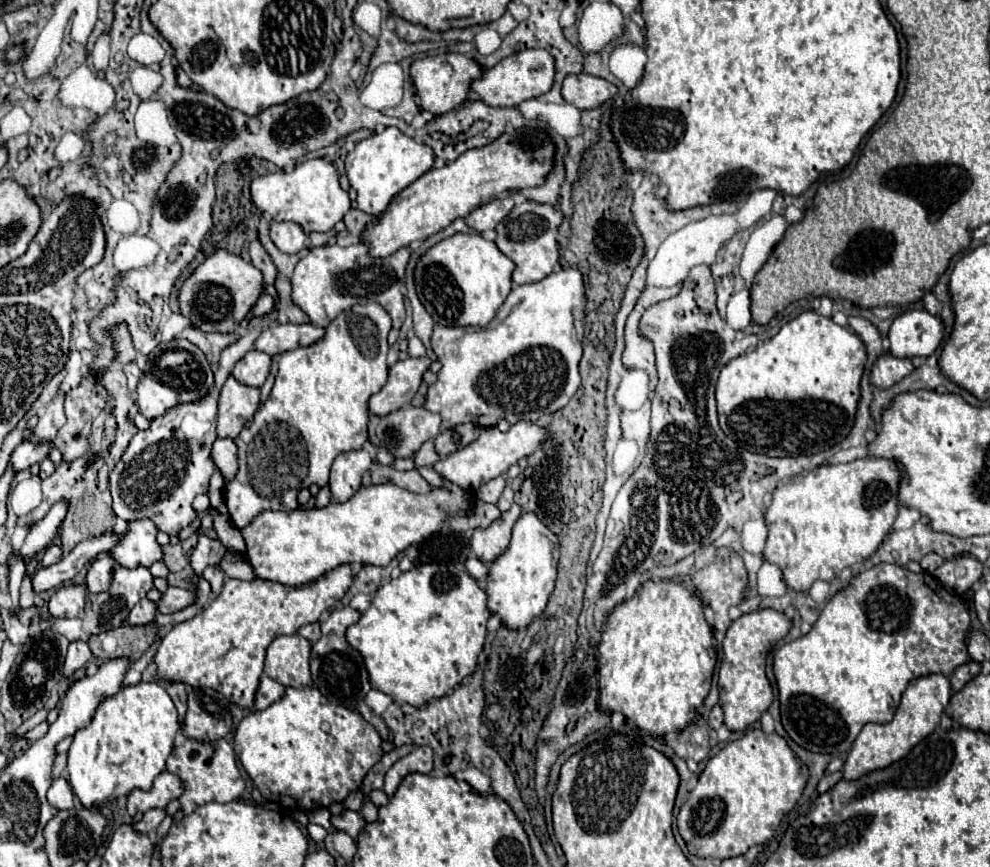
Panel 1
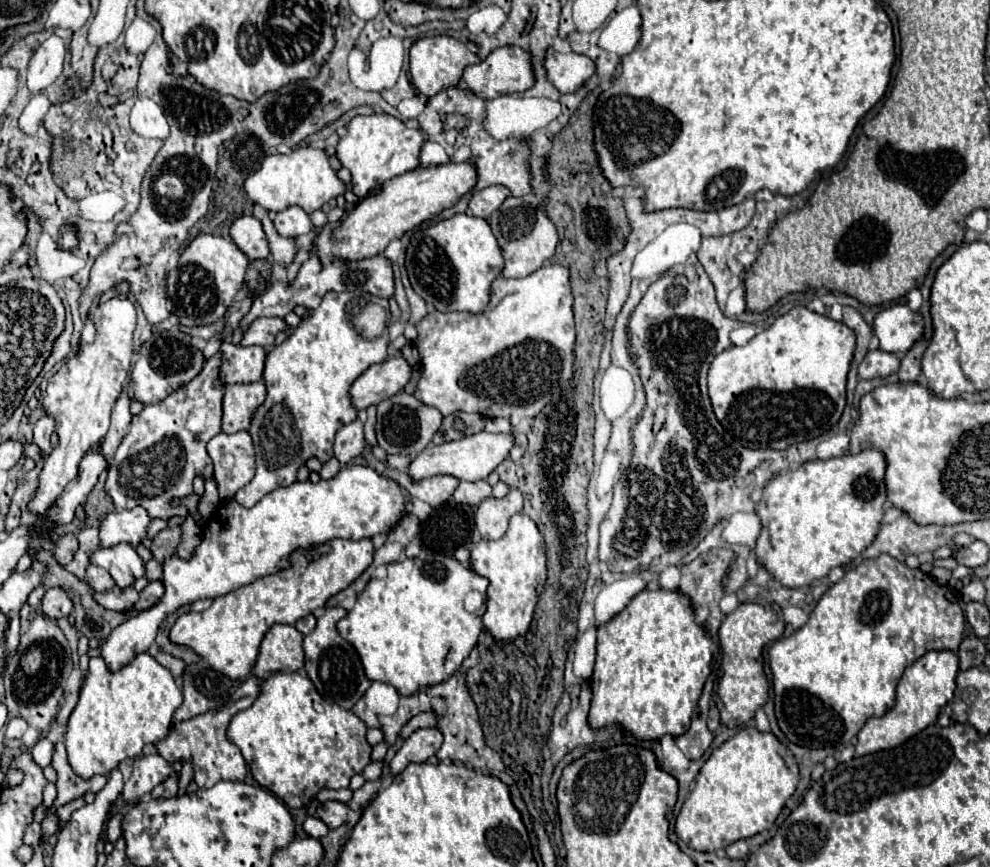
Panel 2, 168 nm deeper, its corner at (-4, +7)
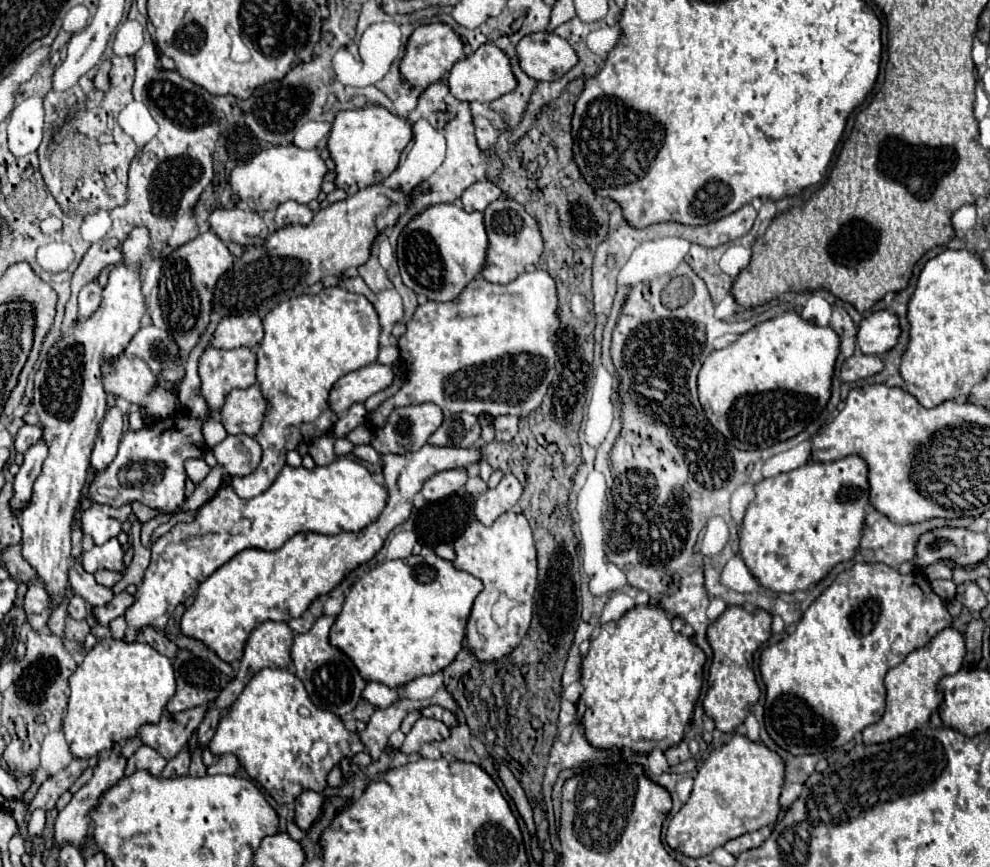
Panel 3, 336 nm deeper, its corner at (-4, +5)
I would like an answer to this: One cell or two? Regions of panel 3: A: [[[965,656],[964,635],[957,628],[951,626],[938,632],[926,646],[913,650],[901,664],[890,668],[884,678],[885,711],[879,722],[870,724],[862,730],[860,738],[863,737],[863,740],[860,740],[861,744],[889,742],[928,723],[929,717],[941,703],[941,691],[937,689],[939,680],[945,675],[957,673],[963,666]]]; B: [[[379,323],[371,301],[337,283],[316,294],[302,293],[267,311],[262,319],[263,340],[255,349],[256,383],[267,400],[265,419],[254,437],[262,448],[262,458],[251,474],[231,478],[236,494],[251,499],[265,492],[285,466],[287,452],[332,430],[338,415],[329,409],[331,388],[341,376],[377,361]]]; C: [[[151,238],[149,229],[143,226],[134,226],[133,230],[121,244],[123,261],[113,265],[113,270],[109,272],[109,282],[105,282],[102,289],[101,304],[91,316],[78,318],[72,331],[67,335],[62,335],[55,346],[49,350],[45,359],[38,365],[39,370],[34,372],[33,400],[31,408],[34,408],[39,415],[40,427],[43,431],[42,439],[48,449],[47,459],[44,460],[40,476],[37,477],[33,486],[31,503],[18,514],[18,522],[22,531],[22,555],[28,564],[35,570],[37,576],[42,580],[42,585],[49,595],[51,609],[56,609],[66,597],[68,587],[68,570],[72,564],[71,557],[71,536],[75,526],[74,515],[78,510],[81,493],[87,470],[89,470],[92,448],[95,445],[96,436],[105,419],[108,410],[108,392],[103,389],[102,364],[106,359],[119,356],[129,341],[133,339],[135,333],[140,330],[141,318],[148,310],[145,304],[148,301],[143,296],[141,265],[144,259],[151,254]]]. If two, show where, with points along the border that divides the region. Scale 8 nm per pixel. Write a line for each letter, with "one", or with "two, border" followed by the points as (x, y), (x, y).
A: one
B: one
C: one

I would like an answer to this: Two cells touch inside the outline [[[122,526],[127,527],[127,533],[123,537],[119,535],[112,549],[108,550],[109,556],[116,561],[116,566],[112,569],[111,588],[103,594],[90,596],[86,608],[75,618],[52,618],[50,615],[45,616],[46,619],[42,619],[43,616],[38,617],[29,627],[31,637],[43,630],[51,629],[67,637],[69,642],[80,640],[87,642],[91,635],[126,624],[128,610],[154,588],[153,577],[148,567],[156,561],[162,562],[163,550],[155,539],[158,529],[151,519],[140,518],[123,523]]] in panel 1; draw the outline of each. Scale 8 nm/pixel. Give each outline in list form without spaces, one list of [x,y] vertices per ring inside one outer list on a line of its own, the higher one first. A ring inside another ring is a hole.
[[[140,518],[123,523],[122,526],[127,527],[127,533],[123,537],[119,535],[112,549],[108,550],[116,564],[128,568],[139,565],[148,568],[156,561],[162,562],[163,550],[155,539],[158,529],[151,519]]]
[[[116,564],[115,568],[112,569],[111,588],[103,592],[103,594],[90,596],[90,602],[79,616],[75,618],[52,618],[47,615],[45,616],[46,619],[42,619],[43,616],[40,616],[30,625],[30,636],[32,637],[39,632],[43,632],[43,630],[51,629],[67,637],[69,642],[80,640],[87,642],[91,635],[97,635],[102,631],[126,624],[125,618],[128,617],[128,610],[136,605],[136,602],[145,598],[147,592],[153,588],[153,577],[146,566],[139,565],[134,568],[128,568]]]

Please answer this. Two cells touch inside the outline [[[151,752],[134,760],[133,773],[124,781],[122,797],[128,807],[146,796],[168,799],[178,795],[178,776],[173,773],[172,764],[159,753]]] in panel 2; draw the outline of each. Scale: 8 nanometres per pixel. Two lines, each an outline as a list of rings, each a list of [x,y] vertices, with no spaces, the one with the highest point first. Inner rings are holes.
[[[146,751],[144,755],[134,760],[133,773],[124,781],[122,797],[128,807],[151,795],[153,788],[164,782],[174,771],[172,764],[167,762],[159,753]]]
[[[175,773],[168,775],[164,782],[153,788],[150,797],[153,799],[168,799],[178,795],[178,776]]]

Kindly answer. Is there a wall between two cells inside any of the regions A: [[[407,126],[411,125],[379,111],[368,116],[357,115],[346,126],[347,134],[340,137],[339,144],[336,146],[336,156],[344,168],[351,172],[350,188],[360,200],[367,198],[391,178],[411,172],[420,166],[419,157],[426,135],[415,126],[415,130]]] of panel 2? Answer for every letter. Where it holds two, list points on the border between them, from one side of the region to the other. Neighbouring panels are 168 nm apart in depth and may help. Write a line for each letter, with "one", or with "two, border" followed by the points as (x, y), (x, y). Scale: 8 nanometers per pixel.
A: one

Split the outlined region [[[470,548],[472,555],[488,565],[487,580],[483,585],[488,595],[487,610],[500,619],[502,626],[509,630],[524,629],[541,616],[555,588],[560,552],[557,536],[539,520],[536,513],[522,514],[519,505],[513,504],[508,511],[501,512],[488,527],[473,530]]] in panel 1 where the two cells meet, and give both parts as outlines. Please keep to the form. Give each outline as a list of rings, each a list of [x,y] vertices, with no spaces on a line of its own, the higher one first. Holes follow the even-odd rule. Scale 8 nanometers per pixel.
[[[513,504],[508,511],[501,512],[488,527],[473,530],[470,540],[472,555],[489,566],[509,546],[512,529],[520,516],[522,511],[519,505]]]
[[[536,513],[522,514],[512,529],[509,546],[488,566],[487,580],[483,585],[488,595],[487,610],[500,619],[502,626],[509,630],[524,629],[541,616],[555,588],[559,557],[557,536]]]

